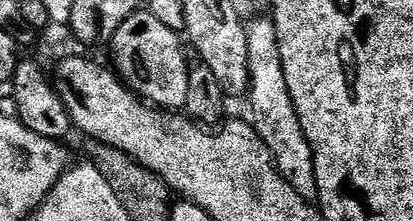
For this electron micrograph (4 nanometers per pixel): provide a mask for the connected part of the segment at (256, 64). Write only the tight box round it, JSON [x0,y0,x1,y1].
[246,19,317,202]

